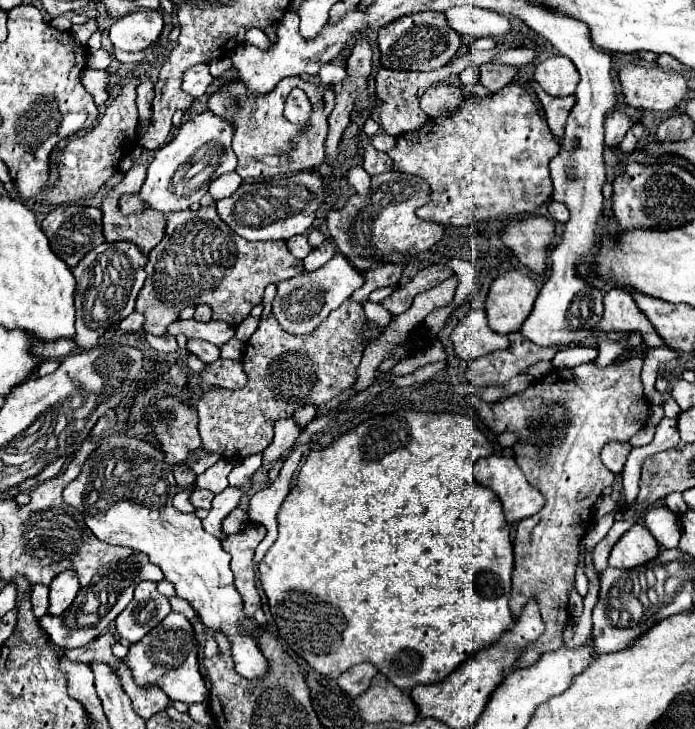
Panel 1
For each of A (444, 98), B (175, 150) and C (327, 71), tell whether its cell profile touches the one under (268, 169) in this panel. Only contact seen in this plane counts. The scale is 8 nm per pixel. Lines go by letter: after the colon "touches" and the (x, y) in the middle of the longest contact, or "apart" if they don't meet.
A: apart
B: touches (232, 134)
C: touches (322, 83)

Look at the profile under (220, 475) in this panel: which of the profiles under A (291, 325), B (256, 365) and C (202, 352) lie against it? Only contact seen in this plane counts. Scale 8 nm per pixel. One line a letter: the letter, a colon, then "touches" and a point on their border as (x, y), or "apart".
A: apart
B: touches (229, 458)
C: apart

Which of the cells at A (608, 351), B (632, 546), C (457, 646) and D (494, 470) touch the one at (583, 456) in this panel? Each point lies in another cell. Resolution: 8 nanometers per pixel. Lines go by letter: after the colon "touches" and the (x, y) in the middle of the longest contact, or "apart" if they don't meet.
A: touches (602, 367)
B: apart
C: touches (510, 582)
D: touches (533, 486)

